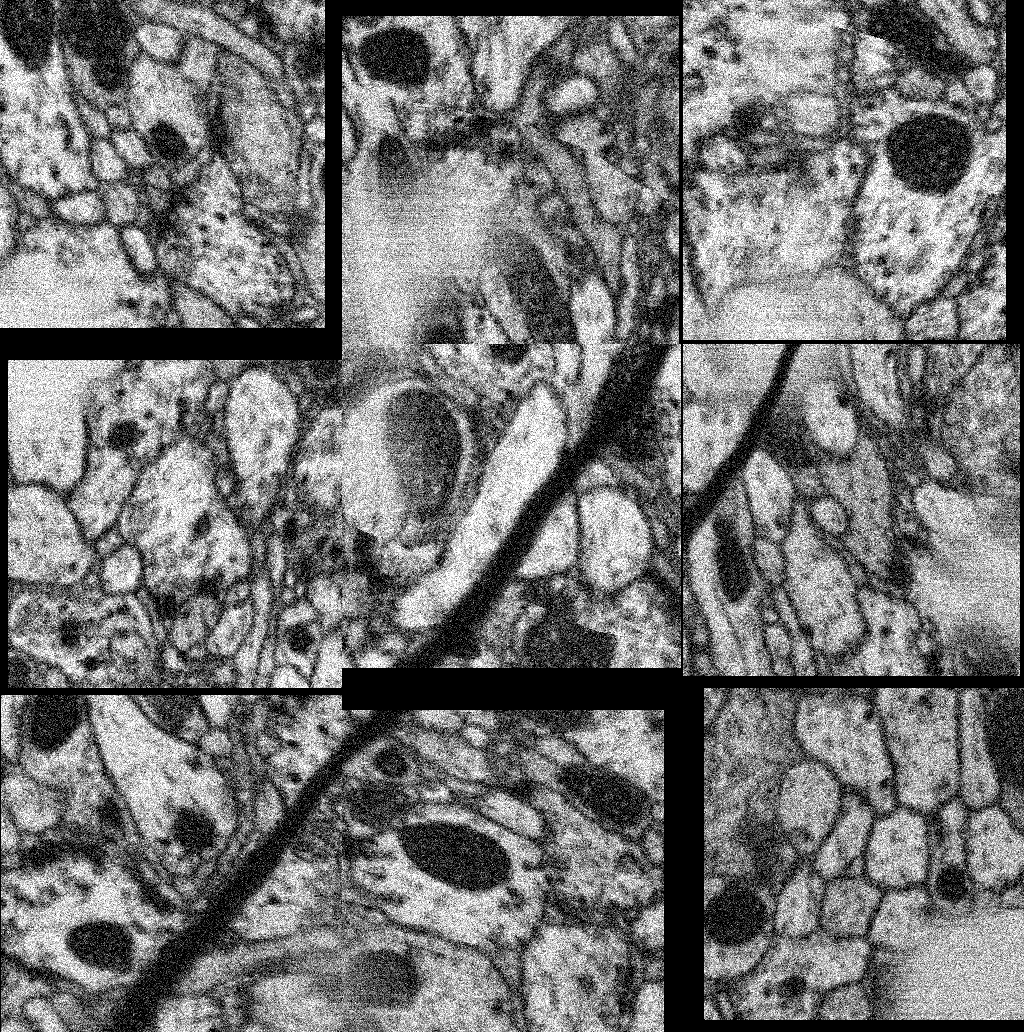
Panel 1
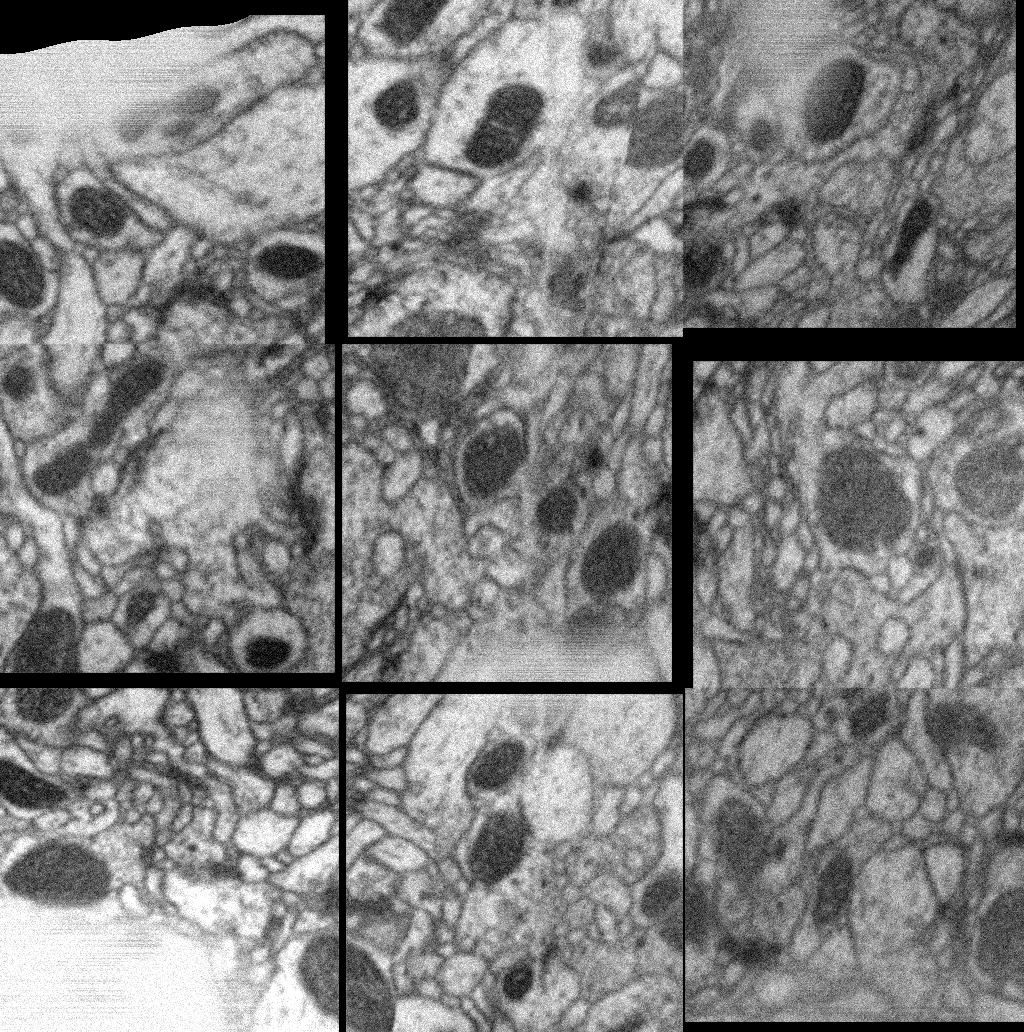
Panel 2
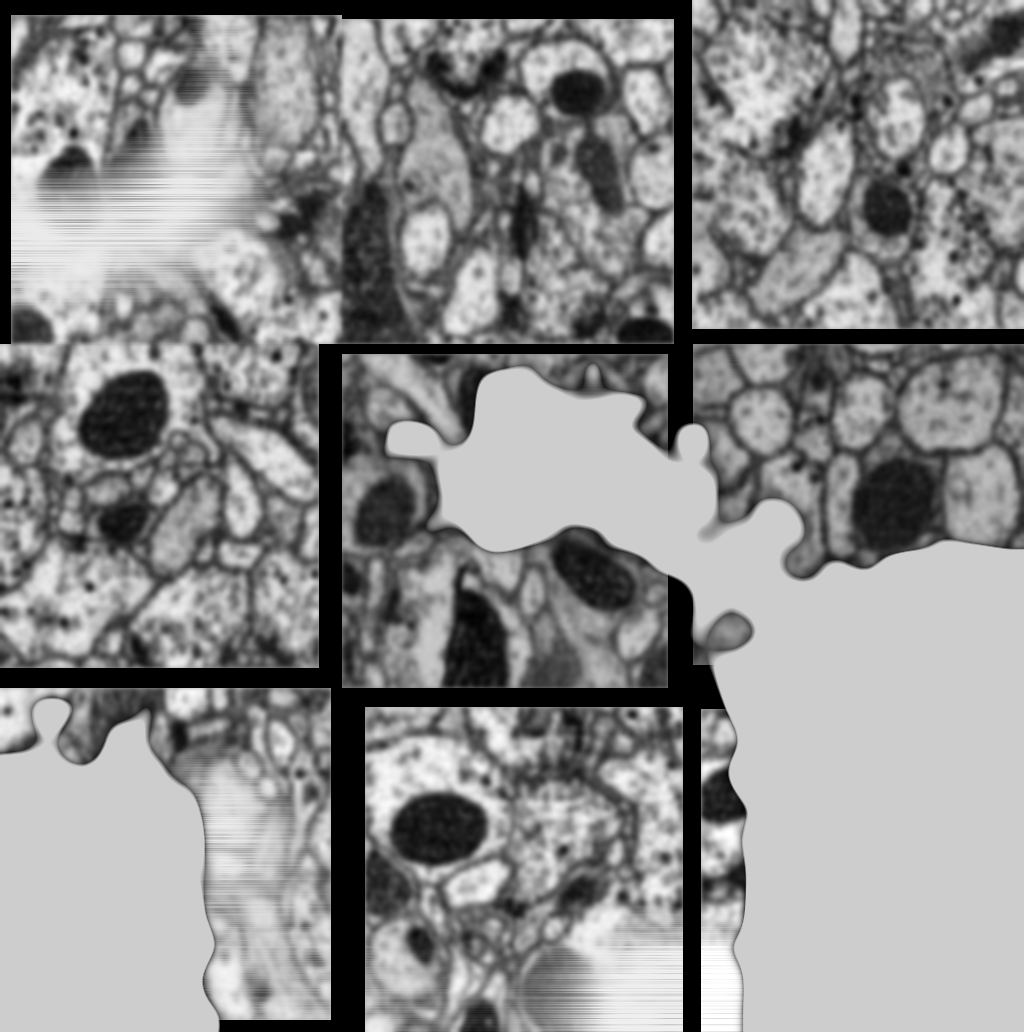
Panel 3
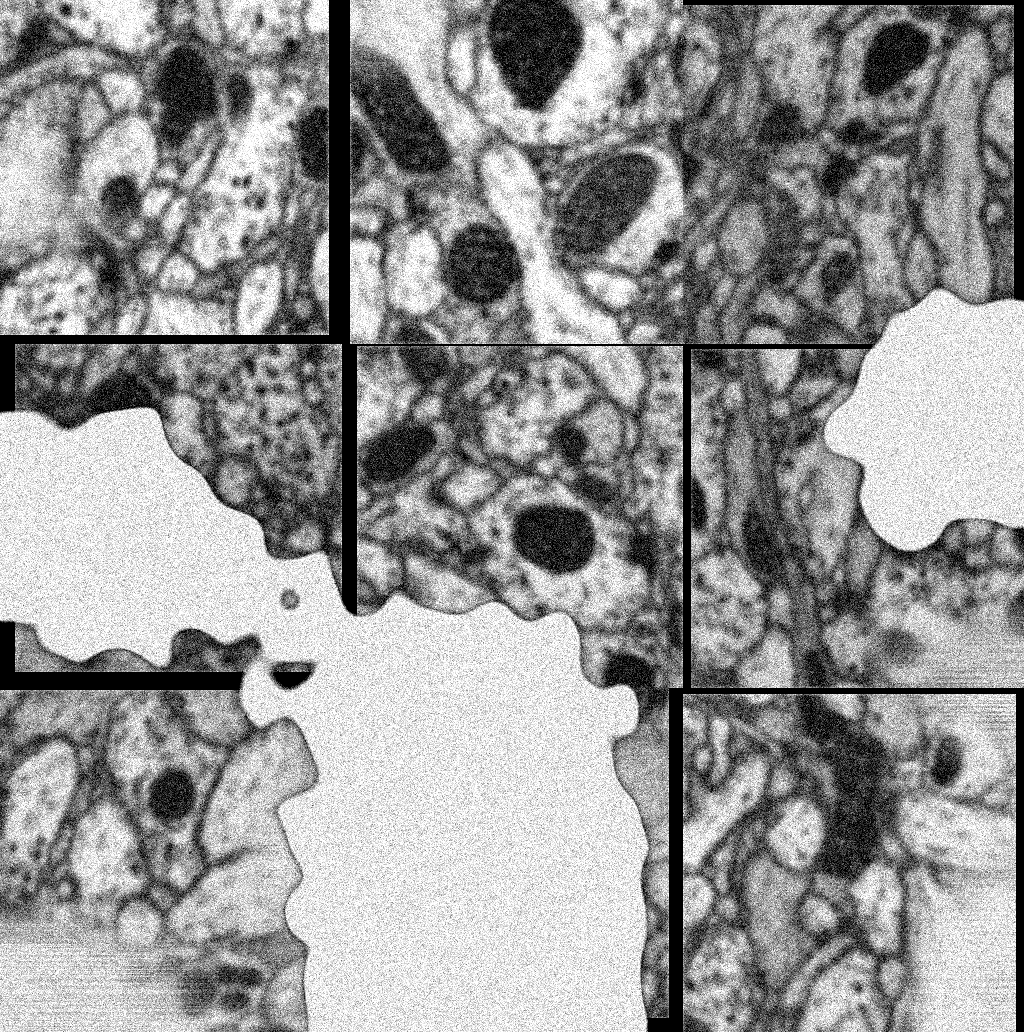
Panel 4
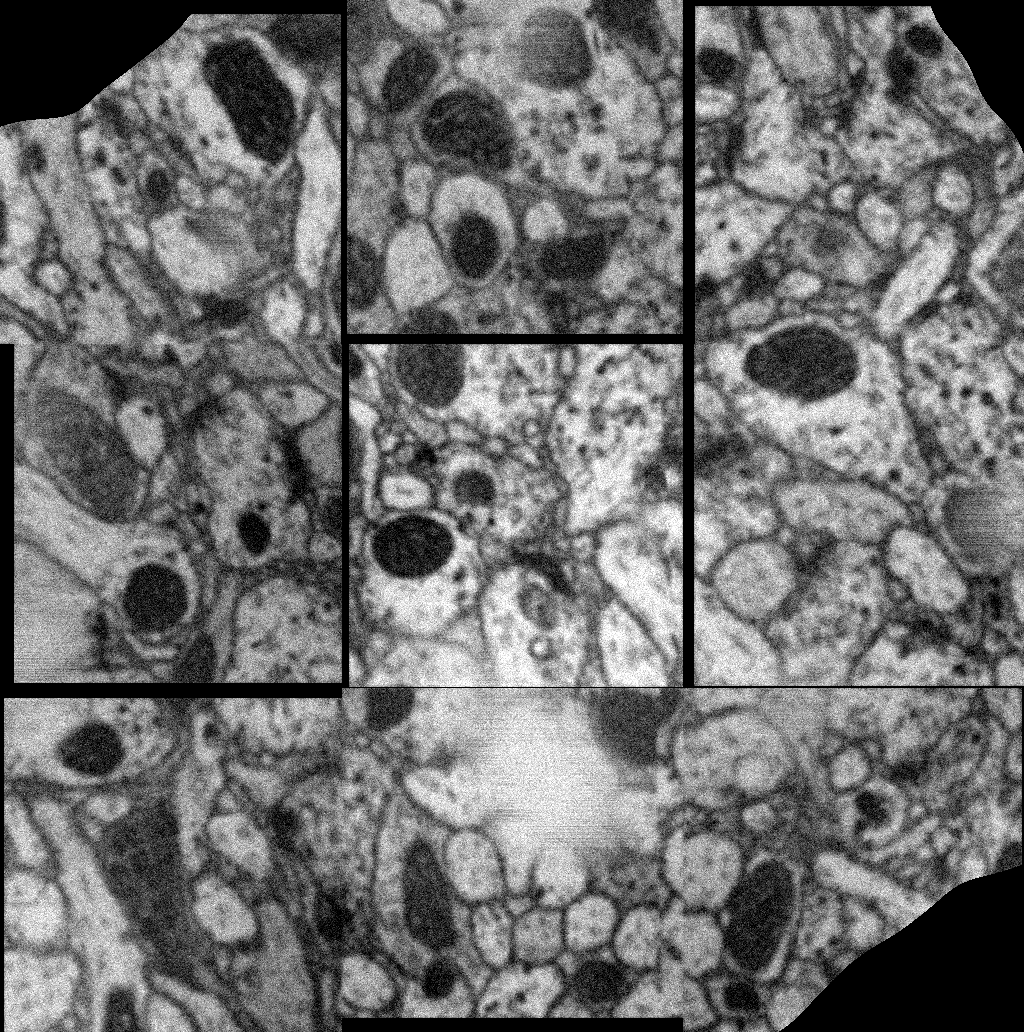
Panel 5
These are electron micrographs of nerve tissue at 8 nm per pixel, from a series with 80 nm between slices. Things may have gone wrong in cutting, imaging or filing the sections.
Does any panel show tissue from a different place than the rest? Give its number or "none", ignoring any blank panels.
2

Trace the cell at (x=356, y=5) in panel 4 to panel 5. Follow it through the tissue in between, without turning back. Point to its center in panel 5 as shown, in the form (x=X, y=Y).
(x=416, y=17)

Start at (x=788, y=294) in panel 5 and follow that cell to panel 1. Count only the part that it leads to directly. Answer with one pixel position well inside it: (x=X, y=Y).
(x=982, y=82)

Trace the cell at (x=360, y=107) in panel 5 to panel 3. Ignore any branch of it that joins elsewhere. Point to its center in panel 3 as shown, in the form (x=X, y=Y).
(x=531, y=599)

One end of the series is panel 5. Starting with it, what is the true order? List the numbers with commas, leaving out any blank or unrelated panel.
5, 3, 1, 4

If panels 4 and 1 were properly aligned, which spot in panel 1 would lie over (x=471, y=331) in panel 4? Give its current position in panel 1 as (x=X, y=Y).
(x=499, y=615)

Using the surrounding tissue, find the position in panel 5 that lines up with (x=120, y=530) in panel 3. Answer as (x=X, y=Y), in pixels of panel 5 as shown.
(x=754, y=272)

